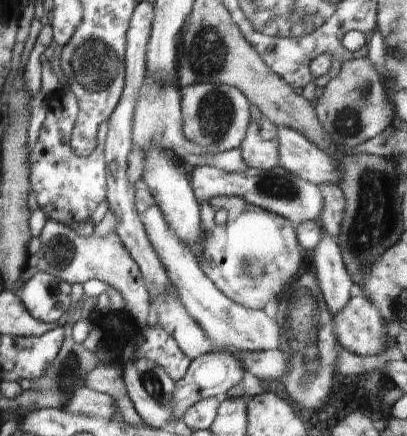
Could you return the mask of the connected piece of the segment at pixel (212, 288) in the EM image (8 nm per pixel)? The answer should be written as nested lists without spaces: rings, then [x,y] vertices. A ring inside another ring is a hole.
[[[158,205],[148,207],[140,217],[152,248],[156,251],[172,287],[179,294],[179,300],[216,347],[238,352],[279,350],[281,328],[275,319],[268,317],[263,309],[246,308],[223,295],[222,291],[202,271],[199,261],[191,250],[168,228]]]

